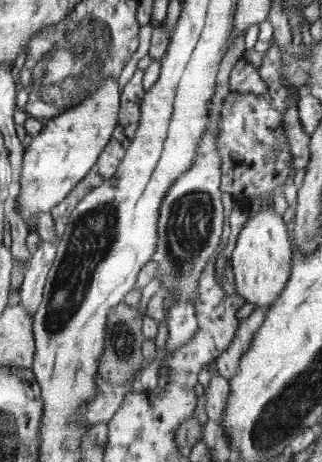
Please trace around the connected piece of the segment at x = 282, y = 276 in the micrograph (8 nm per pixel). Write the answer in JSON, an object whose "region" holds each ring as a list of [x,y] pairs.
{"region":[[[266,206],[255,214],[250,214],[237,233],[235,247],[229,255],[235,277],[235,285],[230,289],[242,296],[246,302],[271,305],[278,299],[289,280],[292,267],[291,236],[286,224],[274,208]]]}

